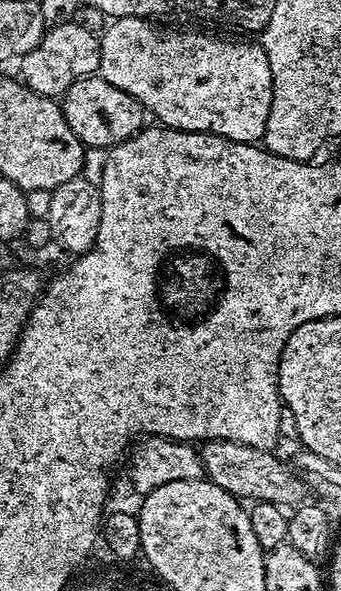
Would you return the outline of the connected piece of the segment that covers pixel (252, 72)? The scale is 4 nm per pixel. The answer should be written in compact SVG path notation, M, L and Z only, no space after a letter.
M128 16L116 18L113 24L106 30L105 36L100 37L101 42L101 66L99 75L101 79L111 82L111 86L119 86L127 94L131 94L141 103L146 113L158 116L160 123L167 128L178 128L184 132L210 132L216 136L222 136L228 140L234 140L236 144L257 144L264 141L267 130L267 114L271 114L271 94L273 83L271 82L271 62L267 62L267 54L261 49L260 43L248 44L245 40L220 40L217 36L208 36L205 32L172 32L169 28L160 28L160 23L144 16Z

